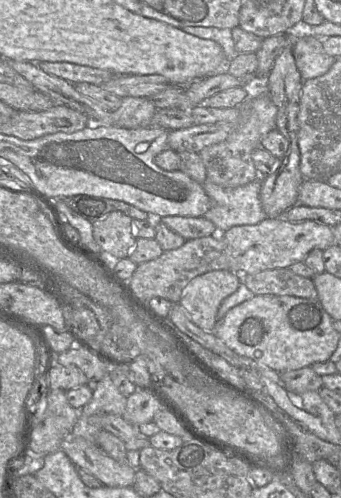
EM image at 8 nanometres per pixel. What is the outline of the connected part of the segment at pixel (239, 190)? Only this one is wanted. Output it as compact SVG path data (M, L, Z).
M259 175L248 184L229 188L206 178L203 188L211 204L204 217L214 223L220 234L234 226L260 223L267 217L260 201L263 181Z

